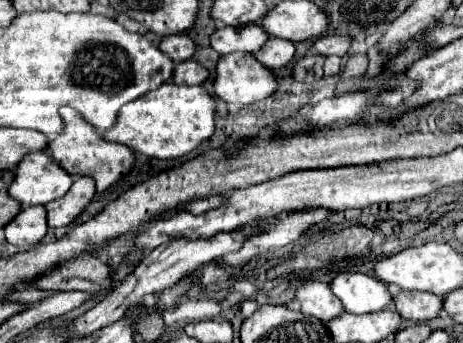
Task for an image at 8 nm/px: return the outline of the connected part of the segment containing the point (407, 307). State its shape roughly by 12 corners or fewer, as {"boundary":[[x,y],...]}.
{"boundary":[[429,292],[395,294],[395,310],[413,322],[439,314],[443,298]]}

